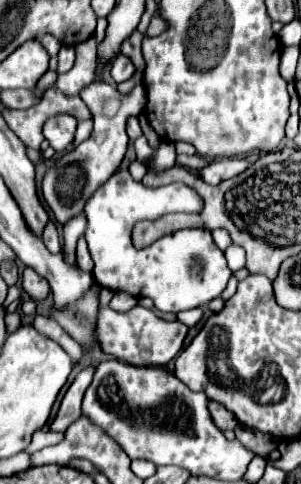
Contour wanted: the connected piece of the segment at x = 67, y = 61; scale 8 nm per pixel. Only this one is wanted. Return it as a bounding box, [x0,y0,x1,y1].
[58,45,74,73]

